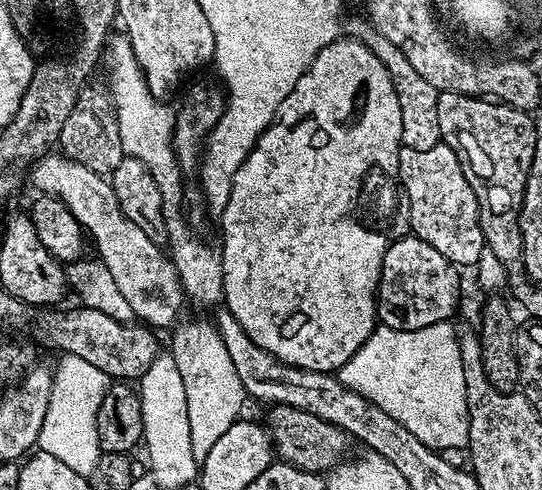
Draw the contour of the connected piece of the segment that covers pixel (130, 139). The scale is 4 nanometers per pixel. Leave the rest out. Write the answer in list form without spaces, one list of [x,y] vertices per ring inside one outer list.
[[[117,34],[110,39],[107,45],[107,64],[109,60],[109,84],[107,91],[113,98],[113,108],[117,112],[117,121],[119,122],[119,142],[123,142],[123,150],[126,156],[135,158],[151,170],[151,178],[155,178],[159,185],[159,194],[163,198],[163,214],[165,215],[165,232],[169,236],[168,251],[171,253],[171,259],[175,270],[181,279],[181,285],[185,291],[186,297],[197,304],[218,304],[222,303],[225,291],[223,290],[223,270],[221,269],[221,256],[213,256],[205,248],[199,246],[195,239],[187,231],[187,222],[182,215],[183,207],[180,204],[182,192],[178,189],[181,182],[181,174],[177,165],[177,156],[173,152],[173,124],[175,121],[175,112],[170,109],[168,103],[162,102],[158,97],[149,93],[149,87],[145,81],[144,74],[141,73],[139,62],[135,58],[135,50],[131,46],[129,37],[124,34]]]

